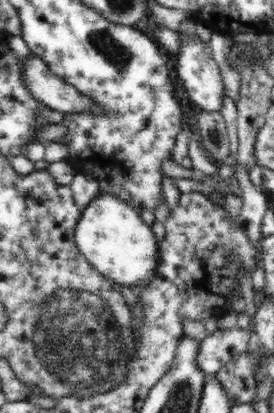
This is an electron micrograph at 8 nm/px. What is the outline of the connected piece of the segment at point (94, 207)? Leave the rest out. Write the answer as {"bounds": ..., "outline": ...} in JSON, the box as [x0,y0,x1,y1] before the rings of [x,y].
{"bounds":[74,192,159,290],"outline":[[[99,192],[81,211],[77,223],[74,241],[100,274],[132,290],[149,285],[159,261],[159,248],[155,234],[132,205],[116,195]]]}

